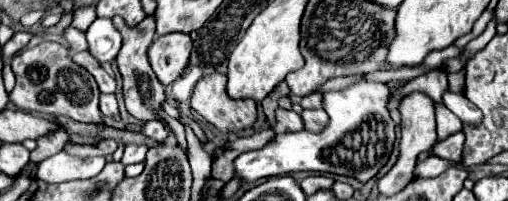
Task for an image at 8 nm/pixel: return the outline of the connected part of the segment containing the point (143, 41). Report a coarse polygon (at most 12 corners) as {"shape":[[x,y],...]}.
{"shape":[[155,18],[117,22],[117,66],[125,108],[139,120],[159,118],[163,84],[147,48]]}

